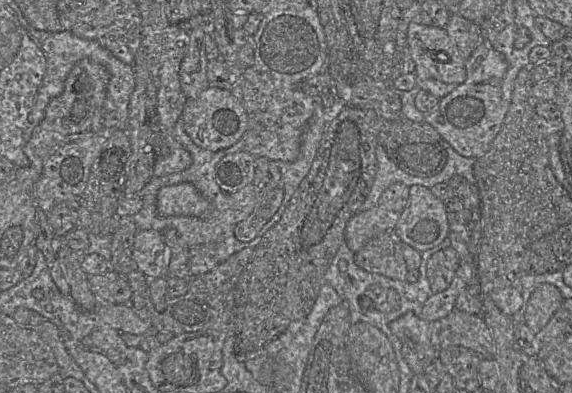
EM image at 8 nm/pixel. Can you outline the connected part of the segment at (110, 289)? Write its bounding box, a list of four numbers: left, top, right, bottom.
[88,269,131,304]

